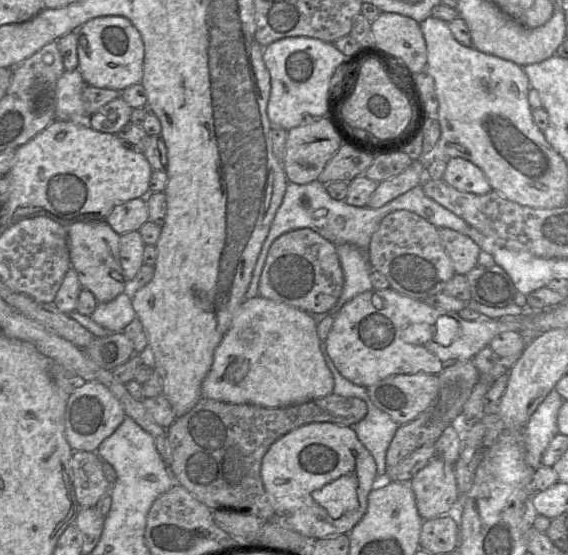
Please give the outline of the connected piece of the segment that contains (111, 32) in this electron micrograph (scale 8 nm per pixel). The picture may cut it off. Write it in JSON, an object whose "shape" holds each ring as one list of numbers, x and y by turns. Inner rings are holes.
{"shape":[[103,16,89,20,77,31,77,70,84,82,95,88,124,89,141,82,144,45,131,22,121,16]]}

